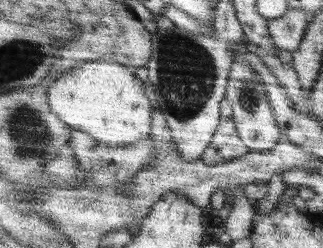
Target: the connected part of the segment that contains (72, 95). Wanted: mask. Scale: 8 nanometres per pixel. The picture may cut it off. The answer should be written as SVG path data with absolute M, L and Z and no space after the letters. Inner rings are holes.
M109 59L79 65L73 71L65 73L65 77L61 77L61 81L57 81L57 85L49 91L51 91L51 101L53 101L51 105L53 105L52 108L56 115L59 115L69 125L93 135L95 139L99 139L109 147L133 145L133 143L145 141L153 133L153 111L155 108L145 91L145 82L136 77L133 69L119 61Z

